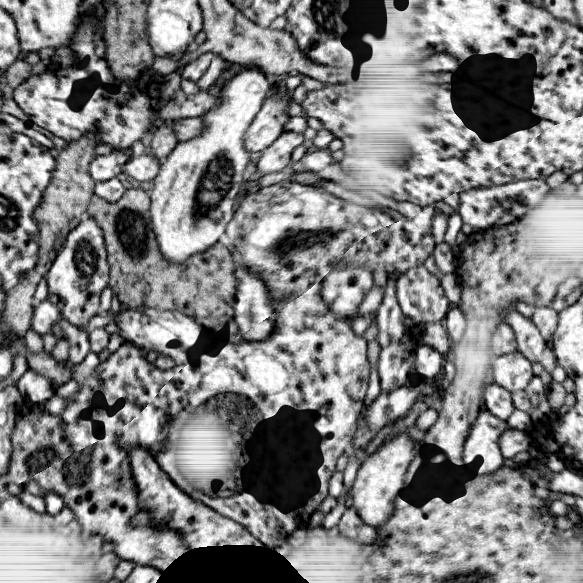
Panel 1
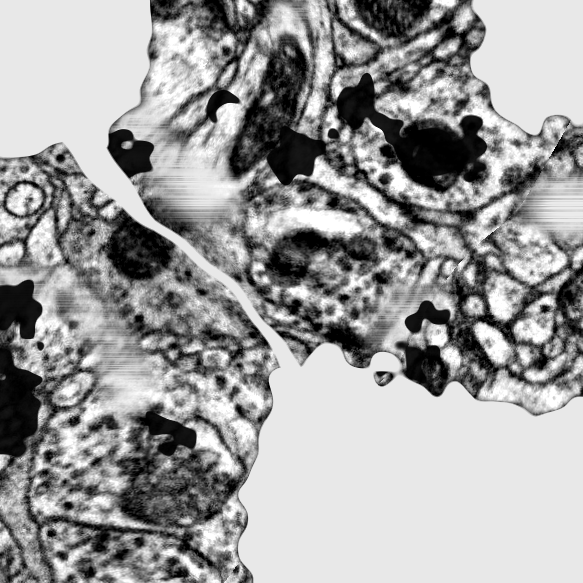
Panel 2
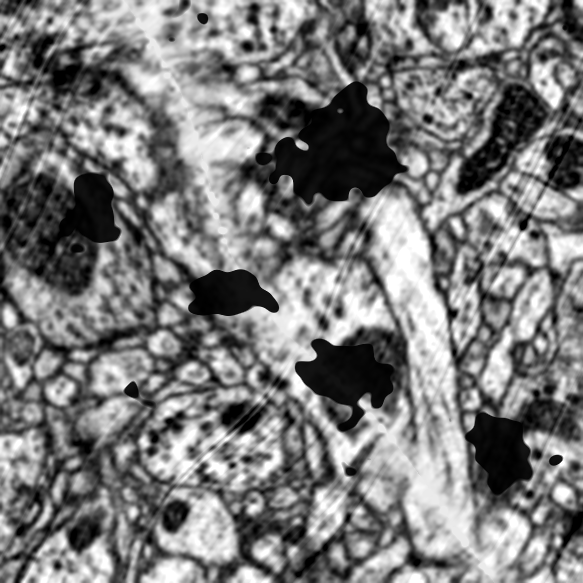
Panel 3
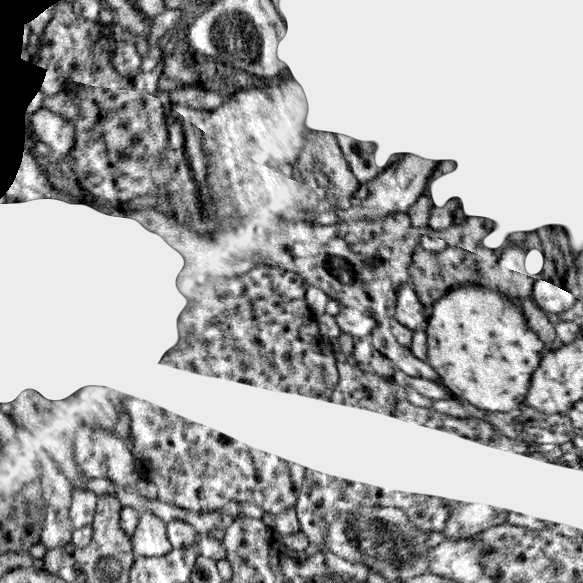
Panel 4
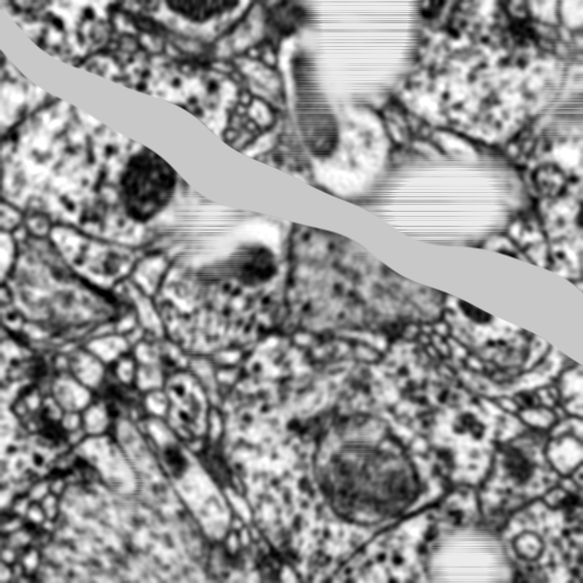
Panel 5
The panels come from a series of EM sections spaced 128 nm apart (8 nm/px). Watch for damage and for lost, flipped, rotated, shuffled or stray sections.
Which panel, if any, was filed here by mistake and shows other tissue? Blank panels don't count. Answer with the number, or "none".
4

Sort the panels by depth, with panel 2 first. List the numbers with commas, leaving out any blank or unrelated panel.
2, 5, 1, 3

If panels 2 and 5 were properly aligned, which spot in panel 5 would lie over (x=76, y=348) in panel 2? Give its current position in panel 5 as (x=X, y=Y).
(x=469, y=343)

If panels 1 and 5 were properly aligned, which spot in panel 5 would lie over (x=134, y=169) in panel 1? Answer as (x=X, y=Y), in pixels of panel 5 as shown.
(x=426, y=145)

